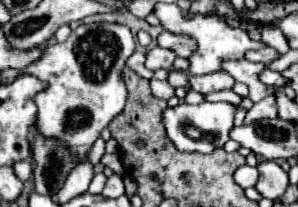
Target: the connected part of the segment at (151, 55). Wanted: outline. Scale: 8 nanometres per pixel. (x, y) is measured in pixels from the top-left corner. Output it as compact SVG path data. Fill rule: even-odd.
M154 47L146 53L146 67L156 71L156 69L168 69L176 59L176 53L172 49L164 47Z

